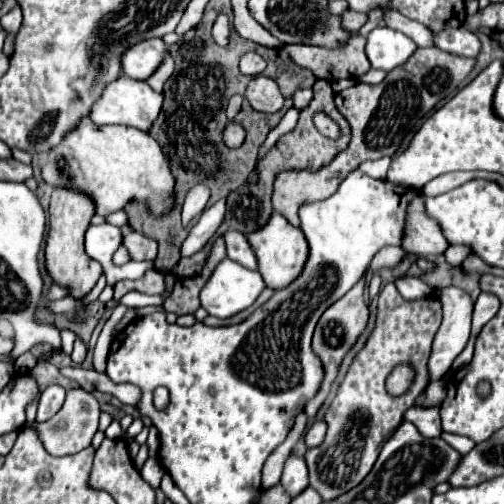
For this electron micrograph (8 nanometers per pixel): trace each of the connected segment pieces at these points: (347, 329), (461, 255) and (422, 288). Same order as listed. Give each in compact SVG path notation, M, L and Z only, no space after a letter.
M351 289L345 297L341 297L339 301L335 301L319 319L317 327L315 327L315 335L313 335L313 353L321 359L323 367L325 367L325 379L321 381L321 387L317 391L317 395L311 399L311 403L305 405L305 413L309 417L315 417L317 409L321 407L321 403L325 401L327 393L329 393L329 387L331 387L331 381L335 379L337 375L337 367L345 355L345 351L349 351L349 347L353 347L353 343L357 341L357 337L361 335L361 331L365 329L367 325L367 319L369 319L369 309L365 307L365 303L361 301L361 289Z
M451 245L451 247L445 251L445 257L447 257L447 261L449 261L451 265L461 265L467 255L469 255L469 247L461 247L461 245L457 245L457 247Z
M401 277L395 281L397 291L407 299L407 301L415 301L415 299L423 299L427 295L433 293L433 289L429 285L425 285L419 277Z

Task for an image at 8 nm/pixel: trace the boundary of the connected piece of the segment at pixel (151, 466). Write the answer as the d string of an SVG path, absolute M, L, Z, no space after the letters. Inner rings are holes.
M149 457L149 459L145 461L145 465L143 465L143 469L141 469L141 477L143 477L153 489L159 487L159 481L161 481L161 477L163 477L163 469L161 469L161 465L159 465L159 461L157 461L155 457Z

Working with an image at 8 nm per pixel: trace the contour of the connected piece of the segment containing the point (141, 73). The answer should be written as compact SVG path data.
M143 39L129 47L129 51L123 51L121 73L131 79L145 81L161 65L165 51L167 45L161 39Z

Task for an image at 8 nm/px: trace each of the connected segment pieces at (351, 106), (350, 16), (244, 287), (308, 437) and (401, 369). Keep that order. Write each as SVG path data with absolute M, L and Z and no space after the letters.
M425 47L425 49L417 49L413 53L413 59L409 59L409 63L389 71L379 85L359 83L359 87L341 91L335 97L335 105L337 105L337 111L351 125L351 141L347 149L341 151L323 169L317 169L317 171L301 169L301 171L277 173L273 183L273 197L271 197L273 209L279 211L291 225L299 227L297 209L303 201L319 201L319 199L331 197L337 191L341 179L345 179L347 173L357 169L361 161L393 157L403 137L415 131L419 123L423 121L423 115L429 115L431 109L447 97L447 93L457 91L459 83L469 75L473 65L475 65L475 59L459 57L459 55L441 51L437 47Z
M347 9L341 13L341 23L345 23L345 31L359 31L367 23L367 15Z
M223 259L201 289L201 307L209 315L225 319L253 305L263 287L265 283L259 271L251 271L231 259Z
M315 421L309 429L307 429L307 433L305 433L305 445L307 447L317 447L317 445L321 445L321 441L325 439L325 431L327 431L327 425L323 423L323 421Z
M408 364L396 366L386 380L386 389L392 396L405 393L415 378L414 369Z

